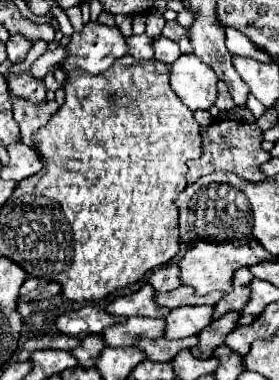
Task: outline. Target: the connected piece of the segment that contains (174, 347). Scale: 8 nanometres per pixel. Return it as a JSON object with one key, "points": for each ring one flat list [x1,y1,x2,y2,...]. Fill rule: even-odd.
{"points":[[163,337,137,341,137,347,145,353,149,361,171,361,181,349,189,349,193,345,197,345,197,337,185,337,177,341,169,341]]}

